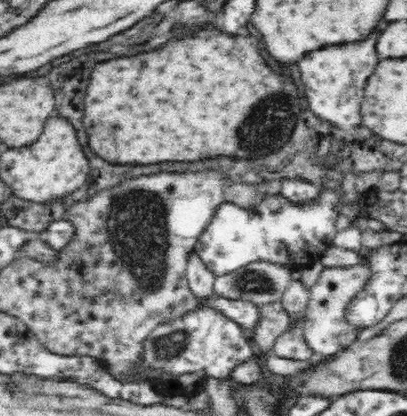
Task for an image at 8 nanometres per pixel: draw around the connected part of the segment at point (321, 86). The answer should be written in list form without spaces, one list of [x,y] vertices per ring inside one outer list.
[[[368,39],[358,45],[344,45],[338,49],[322,49],[298,61],[302,73],[302,83],[306,89],[310,111],[336,129],[356,129],[362,123],[360,103],[364,101],[364,87],[368,77],[374,73],[378,59],[374,57],[374,39]]]

